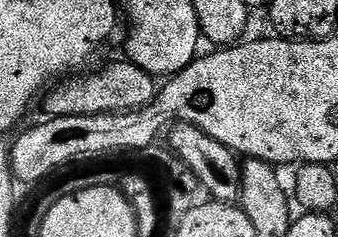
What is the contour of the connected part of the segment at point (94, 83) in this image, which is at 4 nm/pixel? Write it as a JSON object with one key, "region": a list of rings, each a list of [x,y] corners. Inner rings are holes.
{"region":[[[129,62],[110,64],[99,72],[89,72],[63,79],[45,93],[44,101],[46,100],[46,108],[50,111],[47,113],[51,117],[103,116],[109,112],[136,112],[139,108],[150,107],[160,91],[155,77]]]}

